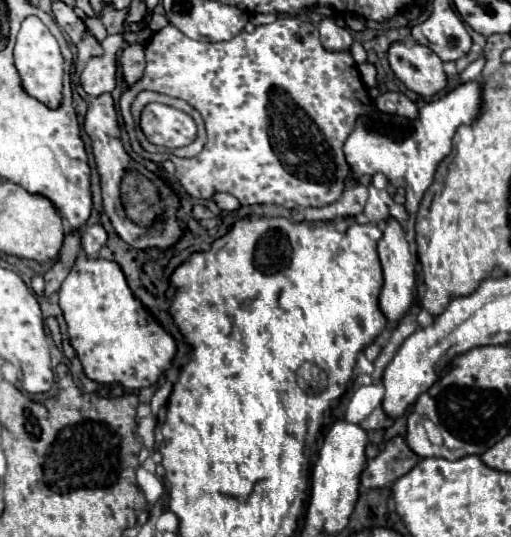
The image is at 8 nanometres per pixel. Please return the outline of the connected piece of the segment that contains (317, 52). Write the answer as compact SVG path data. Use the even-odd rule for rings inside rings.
M280 16L276 22L256 26L252 34L240 32L228 42L214 44L192 40L168 24L166 30L156 32L148 42L144 76L128 88L122 98L134 100L142 90L182 98L194 106L206 122L208 142L202 154L196 156L196 164L192 164L192 180L186 180L186 192L190 196L212 200L216 192L228 192L244 206L278 204L288 210L298 206L328 206L342 196L344 180L350 172L342 144L354 128L356 118L374 108L352 54L326 52L320 44L318 28L297 16ZM298 34L302 34L302 40L296 38Z

